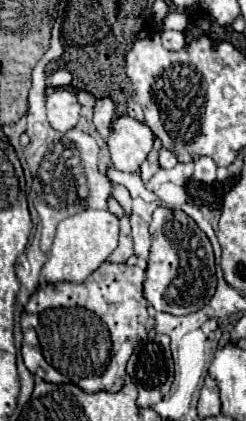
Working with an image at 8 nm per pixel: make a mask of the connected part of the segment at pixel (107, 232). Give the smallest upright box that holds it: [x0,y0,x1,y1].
[42,210,120,284]

